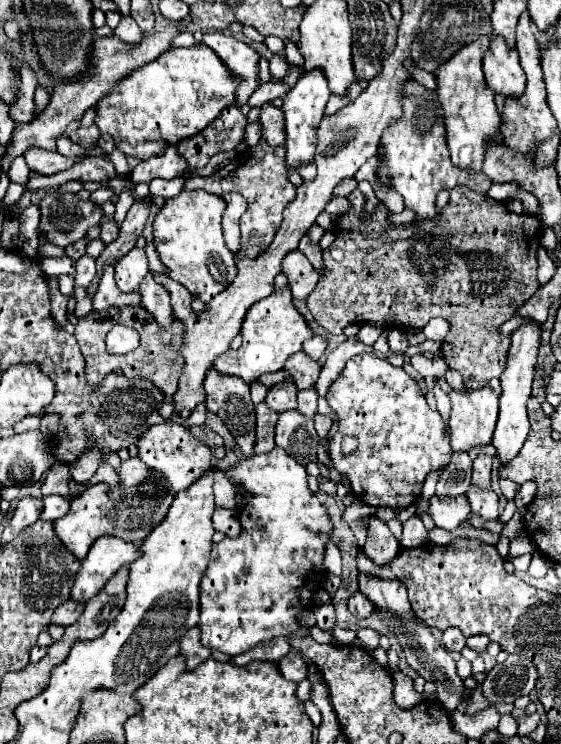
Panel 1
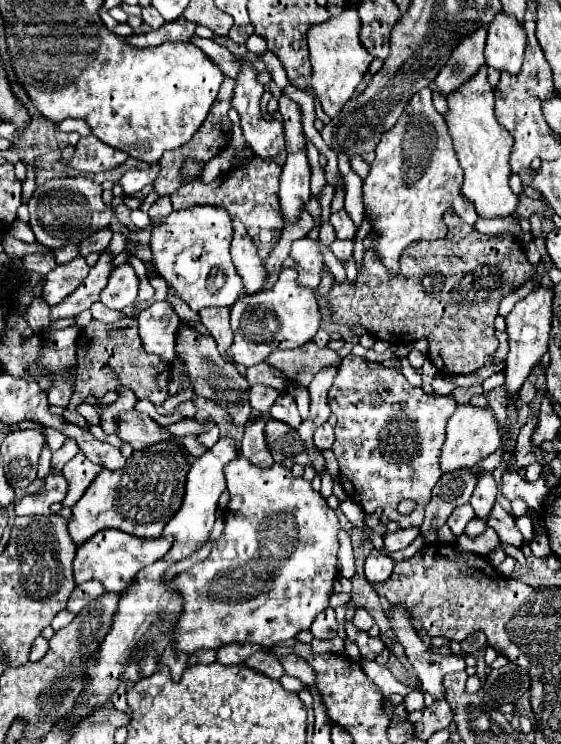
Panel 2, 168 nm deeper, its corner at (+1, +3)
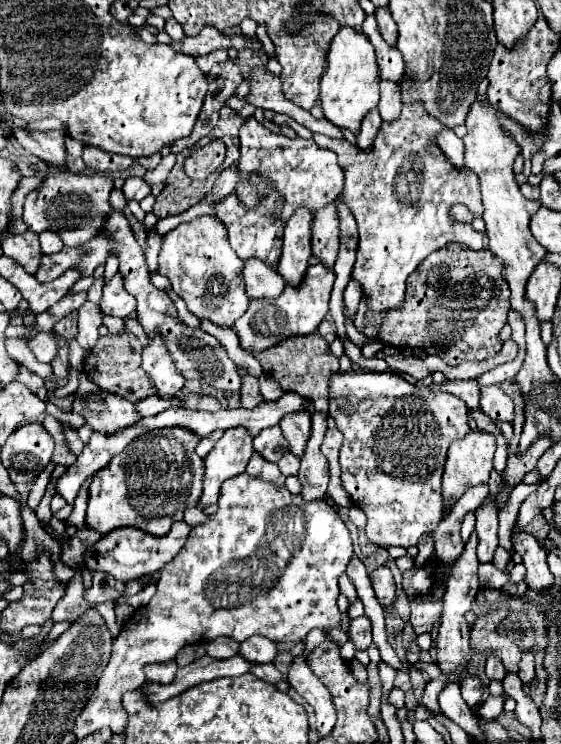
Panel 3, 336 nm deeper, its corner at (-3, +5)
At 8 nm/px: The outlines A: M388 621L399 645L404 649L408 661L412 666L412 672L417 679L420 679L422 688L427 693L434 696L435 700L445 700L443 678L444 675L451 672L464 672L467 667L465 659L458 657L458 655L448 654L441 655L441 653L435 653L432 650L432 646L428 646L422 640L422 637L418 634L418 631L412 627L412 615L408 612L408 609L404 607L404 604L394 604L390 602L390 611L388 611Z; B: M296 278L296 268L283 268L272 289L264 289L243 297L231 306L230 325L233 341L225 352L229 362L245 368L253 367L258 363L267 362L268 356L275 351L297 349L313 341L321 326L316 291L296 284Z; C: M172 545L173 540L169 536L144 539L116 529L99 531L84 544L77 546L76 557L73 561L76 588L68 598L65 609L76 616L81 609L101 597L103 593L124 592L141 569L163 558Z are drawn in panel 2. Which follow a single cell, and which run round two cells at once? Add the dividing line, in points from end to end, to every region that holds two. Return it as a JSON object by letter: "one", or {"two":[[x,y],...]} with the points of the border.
{"A":"one","B":"one","C":{"two":[[76,585],[95,579],[106,592]]}}

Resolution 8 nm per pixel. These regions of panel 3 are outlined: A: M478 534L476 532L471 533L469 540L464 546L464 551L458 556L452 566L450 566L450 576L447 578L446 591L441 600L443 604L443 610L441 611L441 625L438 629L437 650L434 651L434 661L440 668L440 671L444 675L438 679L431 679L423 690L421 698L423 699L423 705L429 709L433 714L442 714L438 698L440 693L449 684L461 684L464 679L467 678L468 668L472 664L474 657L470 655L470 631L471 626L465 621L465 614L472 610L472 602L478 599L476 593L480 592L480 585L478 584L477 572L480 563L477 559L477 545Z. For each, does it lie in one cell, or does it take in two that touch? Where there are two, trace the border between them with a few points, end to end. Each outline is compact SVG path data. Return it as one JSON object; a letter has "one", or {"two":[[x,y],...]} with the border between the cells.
{"A":"one"}

